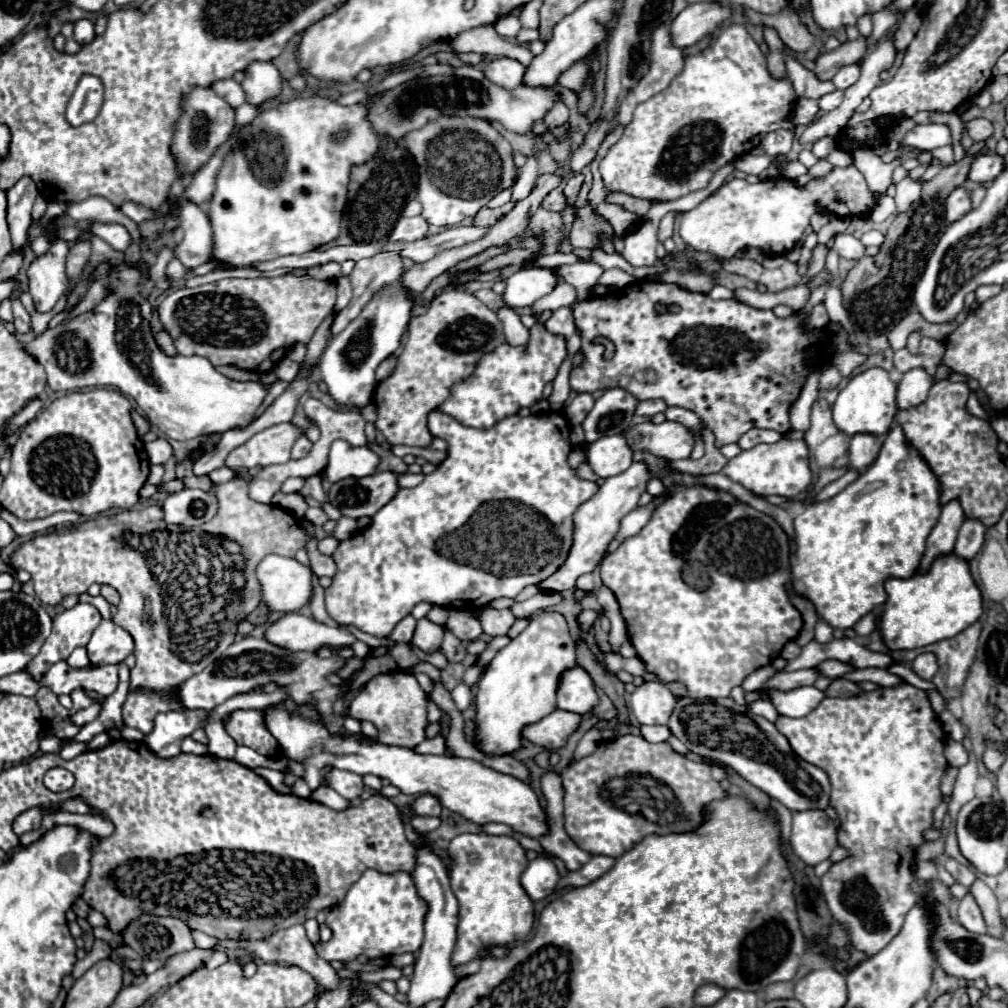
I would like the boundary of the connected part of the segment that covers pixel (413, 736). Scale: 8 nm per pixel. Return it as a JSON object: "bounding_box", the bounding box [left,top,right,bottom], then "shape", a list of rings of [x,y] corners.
{"bounding_box":[350,671,428,747],"shape":[[[390,671],[372,677],[360,695],[350,703],[350,717],[370,721],[378,727],[382,743],[396,743],[400,747],[416,747],[426,739],[426,703],[428,695],[418,685],[416,677],[408,671]]]}

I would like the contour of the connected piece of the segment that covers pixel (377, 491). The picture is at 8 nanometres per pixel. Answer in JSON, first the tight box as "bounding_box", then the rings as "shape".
{"bounding_box":[328,471,398,519],"shape":[[[394,471],[374,473],[368,477],[346,477],[330,485],[328,499],[342,515],[360,519],[372,517],[398,491],[398,475]]]}

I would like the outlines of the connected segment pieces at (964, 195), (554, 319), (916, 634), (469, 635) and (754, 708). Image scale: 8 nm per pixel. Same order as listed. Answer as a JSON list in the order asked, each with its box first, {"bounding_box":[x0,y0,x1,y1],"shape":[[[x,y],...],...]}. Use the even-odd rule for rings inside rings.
[{"bounding_box":[944,187,972,223],"shape":[[[956,187],[944,205],[944,217],[952,223],[972,209],[972,191],[966,187]]]},{"bounding_box":[544,307,574,339],"shape":[[[570,307],[552,311],[552,315],[544,321],[544,327],[546,327],[546,331],[552,333],[552,335],[558,335],[558,337],[568,339],[568,337],[574,333],[574,319],[572,319]]]},{"bounding_box":[880,553,982,649],"shape":[[[956,553],[936,557],[924,573],[916,571],[908,579],[888,579],[884,587],[888,601],[880,629],[890,649],[916,649],[950,639],[976,623],[982,615],[982,595],[970,575],[970,565]]]},{"bounding_box":[446,609,482,641],"shape":[[[450,609],[450,617],[446,621],[446,627],[462,641],[476,641],[482,635],[482,627],[480,627],[478,619],[472,617],[470,613],[464,613],[458,609]]]},{"bounding_box":[748,699,778,721],"shape":[[[760,699],[760,701],[756,701],[756,703],[750,703],[748,707],[750,707],[752,713],[762,715],[762,717],[766,717],[768,721],[776,721],[776,719],[778,719],[776,707],[772,707],[772,703],[768,703],[768,701],[762,701],[762,699]]]}]

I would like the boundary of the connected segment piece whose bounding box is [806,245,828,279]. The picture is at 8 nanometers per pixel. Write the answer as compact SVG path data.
M818 245L818 247L812 251L812 263L810 263L808 273L806 273L806 277L808 277L808 279L810 279L810 277L814 277L816 273L820 273L820 271L824 269L824 257L826 257L826 253L828 253L826 245Z

